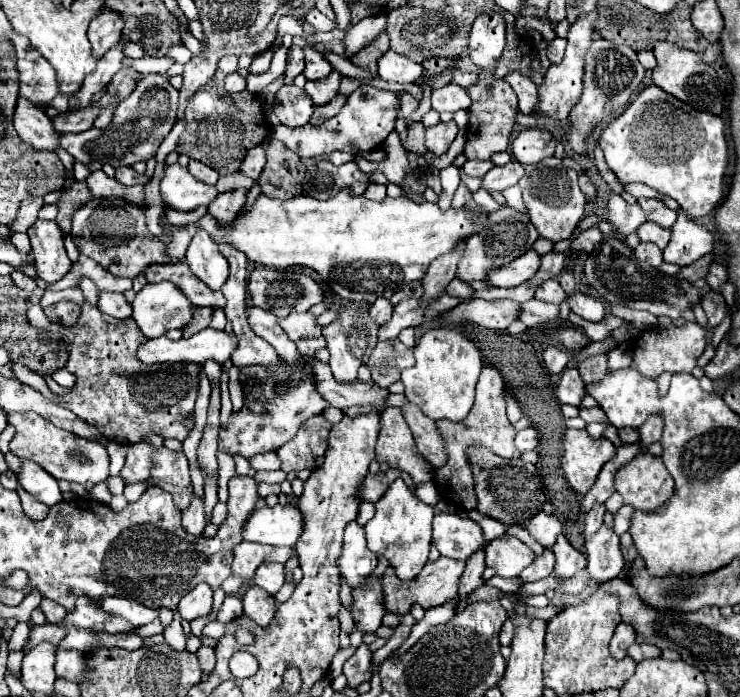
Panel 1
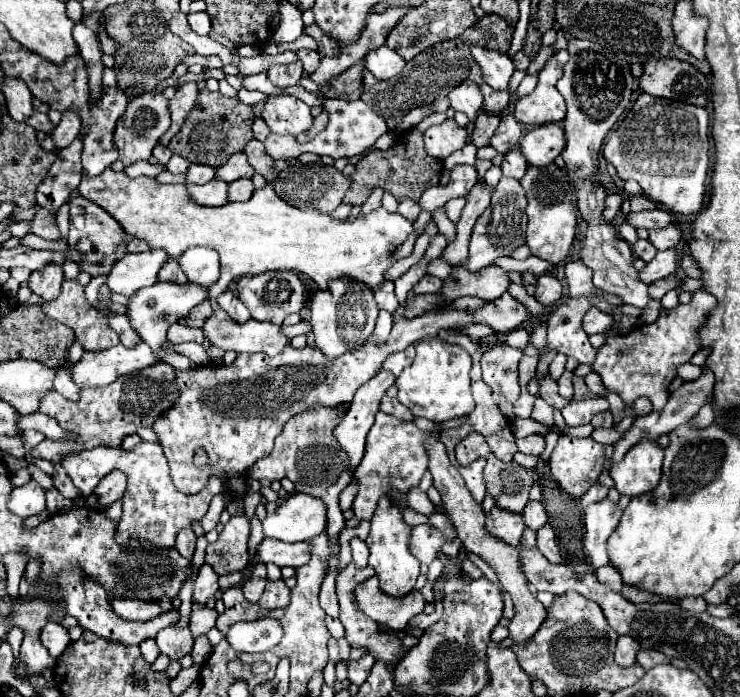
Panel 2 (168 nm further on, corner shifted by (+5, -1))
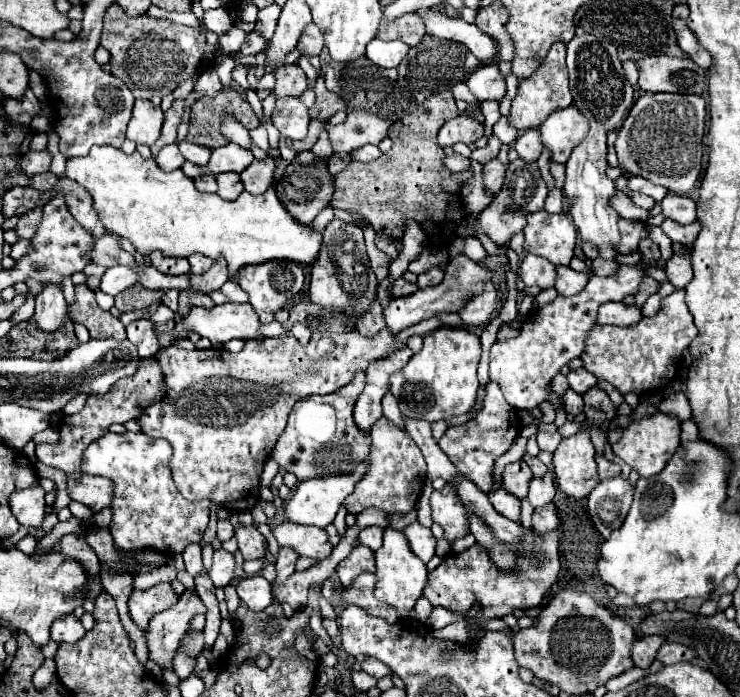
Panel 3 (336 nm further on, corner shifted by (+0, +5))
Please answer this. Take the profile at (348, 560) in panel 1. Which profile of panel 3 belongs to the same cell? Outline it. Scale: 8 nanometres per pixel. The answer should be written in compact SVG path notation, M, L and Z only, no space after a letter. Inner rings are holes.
M368 526L368 528L364 528L360 534L358 534L358 538L360 538L360 542L362 544L366 544L368 548L372 548L372 550L378 550L380 546L382 546L382 528L378 528L378 526Z

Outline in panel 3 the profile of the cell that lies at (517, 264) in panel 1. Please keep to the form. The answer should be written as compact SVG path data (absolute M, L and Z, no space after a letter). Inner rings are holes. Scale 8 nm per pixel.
M456 256L450 260L448 268L446 268L446 276L438 286L430 286L430 288L422 288L410 296L402 296L402 298L394 298L386 308L384 308L384 320L386 320L386 328L394 330L394 334L402 332L408 326L414 326L426 318L432 318L440 312L458 312L474 294L482 292L482 284L486 280L494 280L494 272L478 266L476 262L468 260L466 256Z

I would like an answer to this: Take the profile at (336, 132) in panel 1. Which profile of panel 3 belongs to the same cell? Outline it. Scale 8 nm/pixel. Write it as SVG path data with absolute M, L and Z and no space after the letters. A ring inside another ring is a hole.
M354 110L344 124L328 126L328 134L336 154L350 154L364 144L378 144L388 134L390 124L390 120L378 118L366 110Z

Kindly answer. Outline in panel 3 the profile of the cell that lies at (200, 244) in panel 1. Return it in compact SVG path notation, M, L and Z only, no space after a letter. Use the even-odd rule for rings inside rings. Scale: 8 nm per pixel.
M192 254L190 258L188 258L188 262L190 262L190 266L192 266L192 274L202 274L202 272L206 272L212 264L214 264L214 260L212 258L206 258L206 256L202 256L202 254Z

